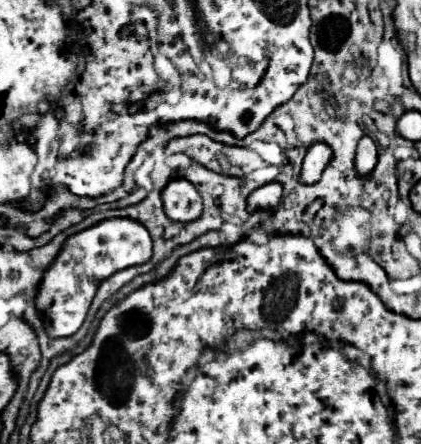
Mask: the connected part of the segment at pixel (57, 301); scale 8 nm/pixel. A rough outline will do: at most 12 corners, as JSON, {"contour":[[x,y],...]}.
{"contour":[[131,219],[69,237],[39,285],[51,337],[81,327],[99,283],[149,263]]}

